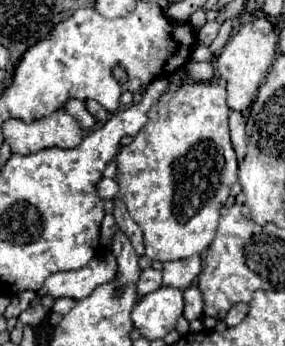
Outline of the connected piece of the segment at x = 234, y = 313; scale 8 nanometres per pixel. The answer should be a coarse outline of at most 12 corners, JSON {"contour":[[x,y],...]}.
{"contour":[[234,304],[226,318],[226,326],[238,326],[248,314],[246,304]]}

